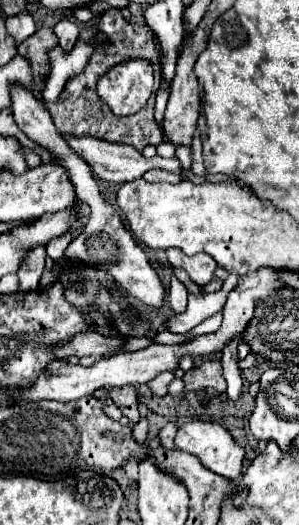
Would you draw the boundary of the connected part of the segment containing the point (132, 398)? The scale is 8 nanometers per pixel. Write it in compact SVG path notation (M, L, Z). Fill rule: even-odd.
M132 385L118 387L118 389L108 389L110 399L116 403L116 407L122 411L124 417L128 417L132 423L140 421L138 413L138 391Z

